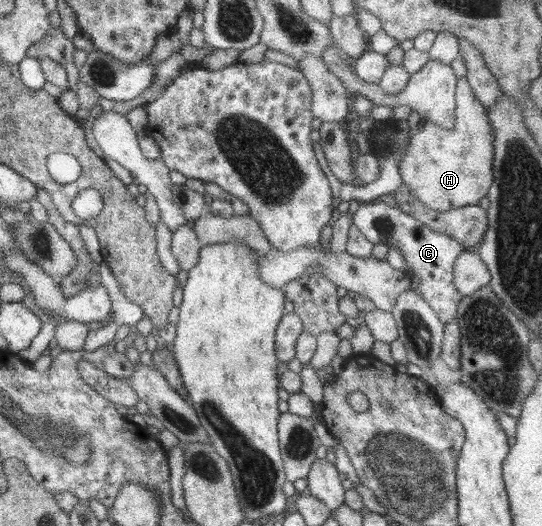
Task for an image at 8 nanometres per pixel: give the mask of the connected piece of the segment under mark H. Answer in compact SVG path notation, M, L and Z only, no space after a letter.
M460 77L456 83L455 125L445 128L426 120L420 132L410 134L398 168L405 187L432 210L444 212L478 205L479 200L488 194L494 180L494 135L486 112L467 78Z

